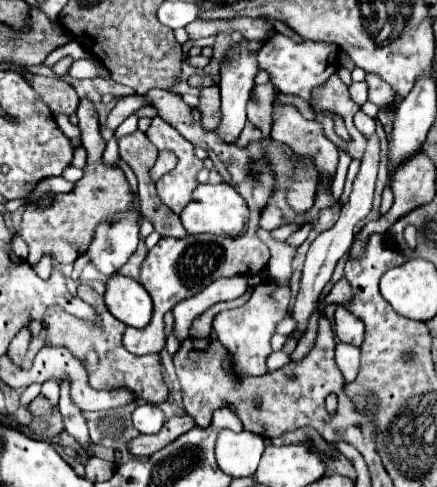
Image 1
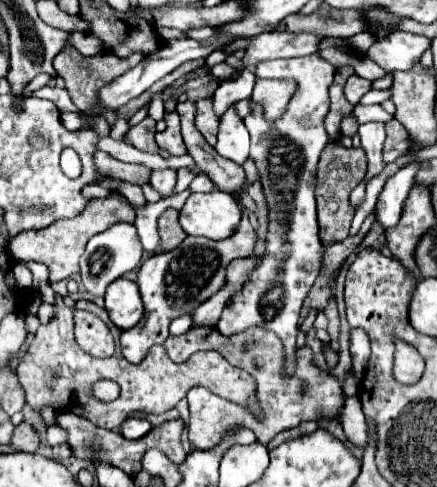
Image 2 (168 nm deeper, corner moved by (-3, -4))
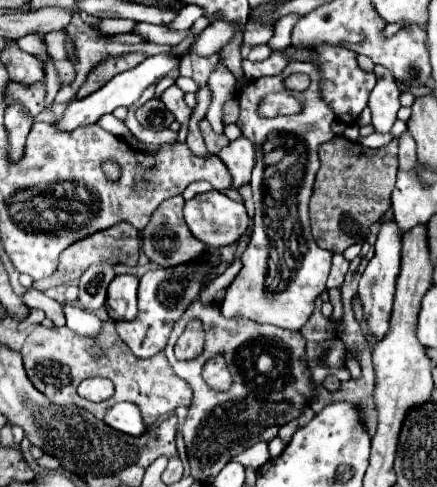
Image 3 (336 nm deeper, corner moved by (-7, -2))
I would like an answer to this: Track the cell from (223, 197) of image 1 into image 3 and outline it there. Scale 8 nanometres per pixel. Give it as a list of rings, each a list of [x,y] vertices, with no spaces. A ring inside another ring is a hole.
[[[210,190],[210,192],[198,194],[192,200],[188,200],[184,206],[184,218],[186,218],[190,232],[210,248],[224,248],[224,246],[234,244],[246,232],[246,228],[250,224],[244,204],[230,200],[228,196],[224,196],[218,190]]]

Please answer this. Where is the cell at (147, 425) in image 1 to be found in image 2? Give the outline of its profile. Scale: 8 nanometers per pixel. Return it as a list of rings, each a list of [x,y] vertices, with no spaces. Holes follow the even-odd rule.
[[[128,418],[128,420],[124,420],[124,424],[120,426],[122,436],[126,436],[126,438],[130,438],[130,440],[142,438],[142,436],[148,434],[150,430],[152,430],[152,424],[150,424],[146,418]]]

